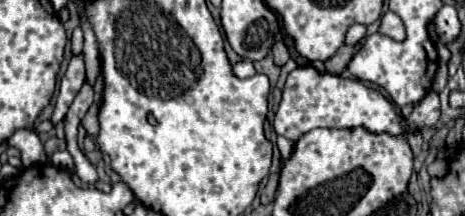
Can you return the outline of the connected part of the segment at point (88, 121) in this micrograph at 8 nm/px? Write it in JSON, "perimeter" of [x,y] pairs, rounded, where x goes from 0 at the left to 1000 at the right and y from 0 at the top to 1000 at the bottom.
{"perimeter":[[[200,481],[200,500],[191,500],[191,519],[183,528],[183,546],[174,556],[174,574],[183,583],[191,630],[209,630],[213,611],[213,481]]]}

